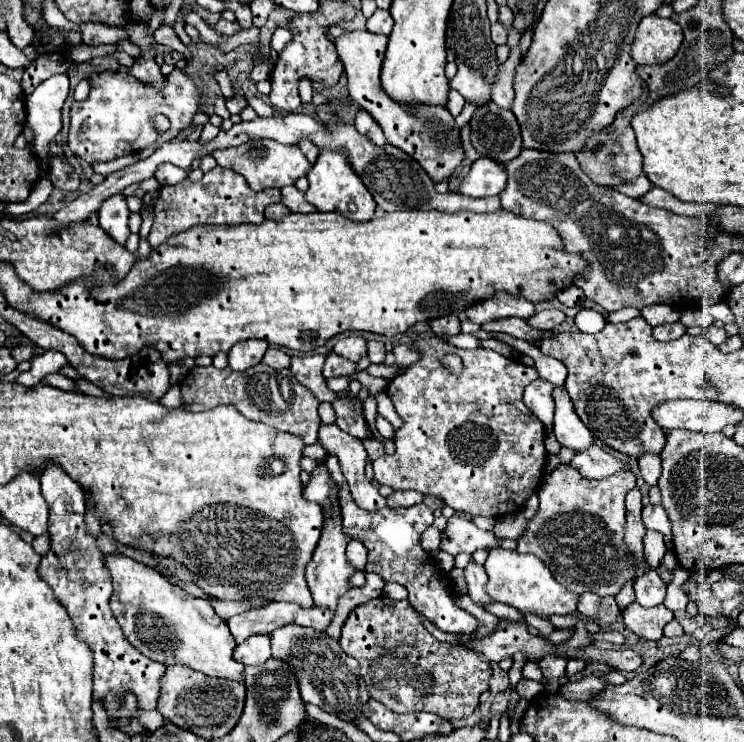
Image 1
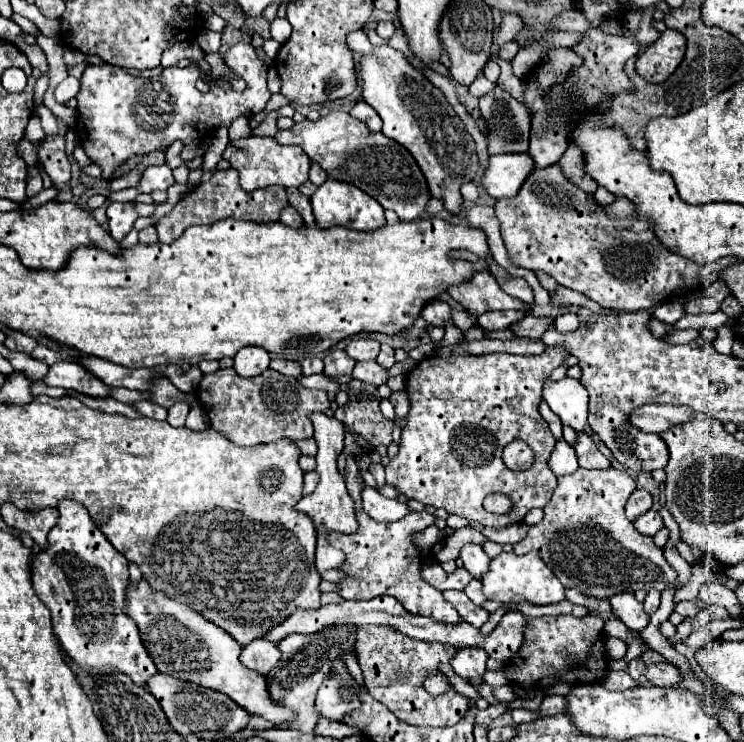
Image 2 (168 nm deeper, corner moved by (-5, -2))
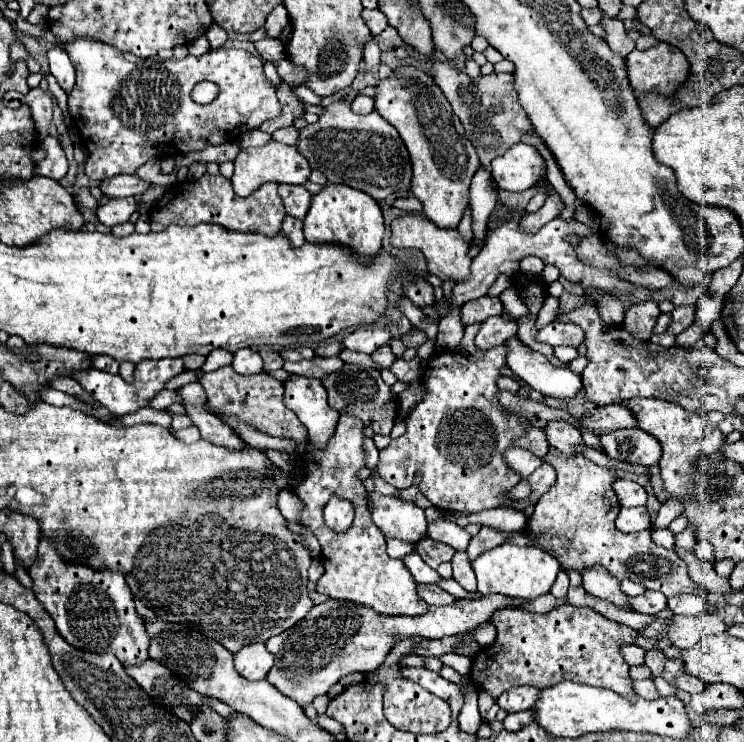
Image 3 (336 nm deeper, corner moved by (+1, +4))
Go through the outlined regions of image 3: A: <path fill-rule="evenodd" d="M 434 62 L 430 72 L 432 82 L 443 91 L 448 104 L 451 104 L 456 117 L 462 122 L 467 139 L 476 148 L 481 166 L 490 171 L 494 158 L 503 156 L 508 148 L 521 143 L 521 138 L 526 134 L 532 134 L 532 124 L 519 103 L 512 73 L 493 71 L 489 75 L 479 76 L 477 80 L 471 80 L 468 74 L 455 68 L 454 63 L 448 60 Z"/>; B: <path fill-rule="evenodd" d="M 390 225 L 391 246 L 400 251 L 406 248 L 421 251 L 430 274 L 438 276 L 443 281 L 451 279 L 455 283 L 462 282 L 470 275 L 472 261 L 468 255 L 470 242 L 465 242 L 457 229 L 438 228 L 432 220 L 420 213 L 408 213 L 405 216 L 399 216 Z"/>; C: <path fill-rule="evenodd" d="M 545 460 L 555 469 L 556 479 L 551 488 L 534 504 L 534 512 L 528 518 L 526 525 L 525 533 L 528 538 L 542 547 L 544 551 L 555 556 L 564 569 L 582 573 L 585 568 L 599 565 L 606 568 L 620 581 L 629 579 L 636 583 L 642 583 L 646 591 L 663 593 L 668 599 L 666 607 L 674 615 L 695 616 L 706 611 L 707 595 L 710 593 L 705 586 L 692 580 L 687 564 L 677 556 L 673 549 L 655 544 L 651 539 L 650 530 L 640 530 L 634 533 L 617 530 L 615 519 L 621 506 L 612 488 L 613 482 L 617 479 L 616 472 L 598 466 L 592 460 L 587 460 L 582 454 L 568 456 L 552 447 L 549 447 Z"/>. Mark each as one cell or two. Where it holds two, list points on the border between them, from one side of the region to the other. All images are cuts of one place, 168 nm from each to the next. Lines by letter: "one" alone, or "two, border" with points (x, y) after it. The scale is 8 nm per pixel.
A: one
B: one
C: two, border (668, 599), (673, 595), (690, 593), (701, 596), (706, 601)

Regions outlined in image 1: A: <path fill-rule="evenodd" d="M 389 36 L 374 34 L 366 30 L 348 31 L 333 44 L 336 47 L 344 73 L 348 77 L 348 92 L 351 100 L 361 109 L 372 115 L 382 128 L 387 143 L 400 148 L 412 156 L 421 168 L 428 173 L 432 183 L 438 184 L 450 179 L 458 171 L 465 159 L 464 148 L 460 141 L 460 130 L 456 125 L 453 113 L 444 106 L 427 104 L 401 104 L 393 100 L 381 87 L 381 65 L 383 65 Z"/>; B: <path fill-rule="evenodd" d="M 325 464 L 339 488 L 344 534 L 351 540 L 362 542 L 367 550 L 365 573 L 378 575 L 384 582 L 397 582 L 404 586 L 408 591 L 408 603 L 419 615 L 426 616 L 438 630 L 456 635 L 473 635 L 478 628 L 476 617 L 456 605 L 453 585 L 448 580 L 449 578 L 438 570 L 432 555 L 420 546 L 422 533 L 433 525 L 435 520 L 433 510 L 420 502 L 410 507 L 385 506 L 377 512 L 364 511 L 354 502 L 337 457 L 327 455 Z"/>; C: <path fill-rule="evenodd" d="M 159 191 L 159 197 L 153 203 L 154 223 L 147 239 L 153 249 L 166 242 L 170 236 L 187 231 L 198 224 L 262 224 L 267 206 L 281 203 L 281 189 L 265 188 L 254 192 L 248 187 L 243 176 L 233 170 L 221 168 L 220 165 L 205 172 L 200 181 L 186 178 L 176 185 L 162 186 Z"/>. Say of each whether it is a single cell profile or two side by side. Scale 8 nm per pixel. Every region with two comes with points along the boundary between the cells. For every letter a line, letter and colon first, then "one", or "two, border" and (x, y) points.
A: one
B: one
C: one

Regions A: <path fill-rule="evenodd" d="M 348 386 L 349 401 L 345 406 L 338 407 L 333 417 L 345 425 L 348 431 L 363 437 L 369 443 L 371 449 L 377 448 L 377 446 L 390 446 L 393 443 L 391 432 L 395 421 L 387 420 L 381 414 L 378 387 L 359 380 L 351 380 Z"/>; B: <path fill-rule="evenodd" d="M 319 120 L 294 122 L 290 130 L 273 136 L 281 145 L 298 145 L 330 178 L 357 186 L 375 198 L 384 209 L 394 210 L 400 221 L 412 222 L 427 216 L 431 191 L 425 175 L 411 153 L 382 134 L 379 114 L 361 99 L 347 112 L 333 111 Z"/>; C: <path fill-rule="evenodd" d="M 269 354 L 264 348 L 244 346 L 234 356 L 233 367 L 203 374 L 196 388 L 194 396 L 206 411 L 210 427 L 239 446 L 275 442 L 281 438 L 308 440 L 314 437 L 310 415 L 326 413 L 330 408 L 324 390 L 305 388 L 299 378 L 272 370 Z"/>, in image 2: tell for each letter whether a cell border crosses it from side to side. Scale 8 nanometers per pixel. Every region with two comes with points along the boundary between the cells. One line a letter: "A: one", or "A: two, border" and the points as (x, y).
A: one
B: two, border (347, 113), (359, 119), (373, 132), (381, 132)
C: two, border (231, 367), (245, 377), (255, 376), (269, 367)

